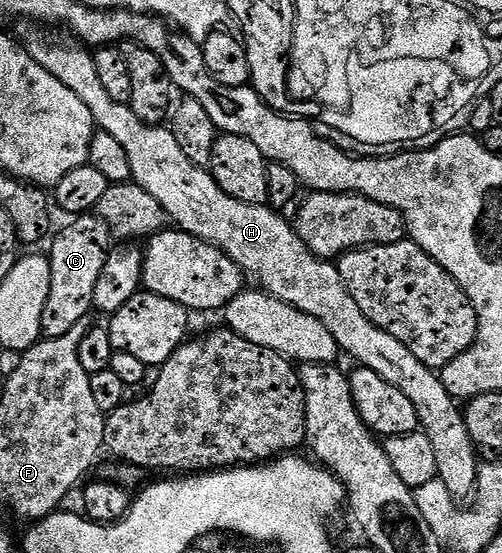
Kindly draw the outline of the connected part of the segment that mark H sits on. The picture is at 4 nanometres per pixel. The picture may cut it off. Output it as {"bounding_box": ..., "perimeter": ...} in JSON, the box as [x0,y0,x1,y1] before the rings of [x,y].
{"bounding_box":[21,27,481,503],"perimeter":[[[27,27],[21,36],[21,44],[27,53],[49,75],[61,79],[93,115],[98,128],[109,131],[117,143],[121,143],[125,155],[129,155],[131,180],[136,185],[145,187],[161,207],[165,207],[168,218],[185,233],[192,233],[210,245],[216,245],[238,269],[242,269],[248,278],[251,277],[262,292],[272,293],[277,299],[321,319],[333,335],[344,354],[355,360],[362,368],[377,371],[385,383],[393,383],[397,391],[403,392],[408,399],[413,399],[417,407],[419,427],[433,443],[433,455],[437,458],[437,480],[445,483],[456,501],[467,503],[474,498],[479,484],[479,466],[481,458],[475,452],[475,444],[465,427],[463,409],[456,398],[445,391],[442,376],[436,370],[425,367],[401,339],[393,339],[389,331],[381,331],[357,307],[357,299],[349,295],[345,283],[339,274],[338,264],[317,256],[309,251],[301,235],[295,230],[290,220],[283,218],[280,210],[270,205],[241,203],[233,195],[225,195],[221,187],[212,179],[210,172],[202,165],[194,165],[181,151],[177,139],[173,139],[170,128],[163,125],[146,125],[137,115],[133,115],[130,105],[116,103],[105,92],[101,79],[97,76],[97,63],[92,50],[79,42],[76,37],[59,31],[56,37],[50,37],[43,27]]]}

